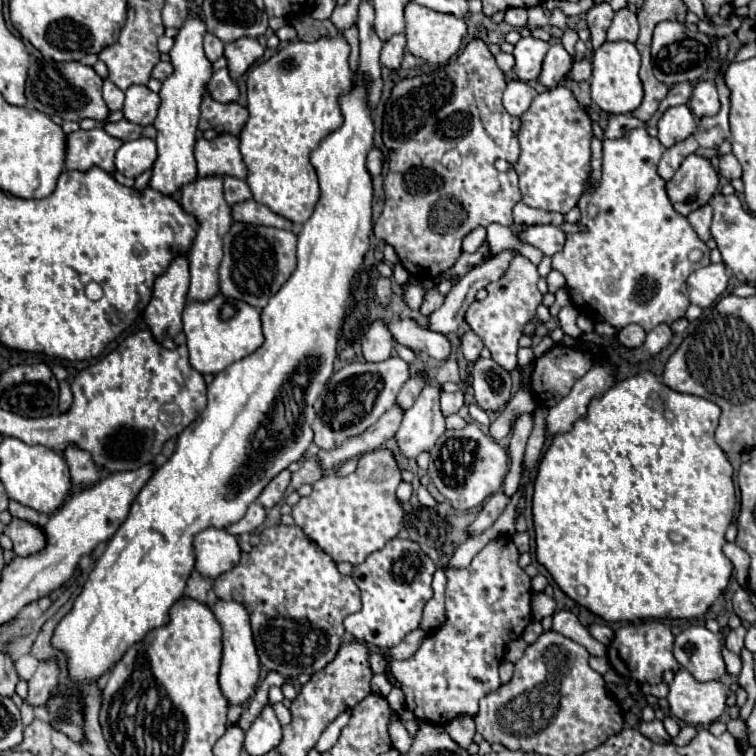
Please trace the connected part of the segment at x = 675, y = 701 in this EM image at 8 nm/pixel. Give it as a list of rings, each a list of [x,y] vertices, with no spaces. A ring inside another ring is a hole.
[[[685,669],[677,671],[675,679],[669,683],[669,695],[667,695],[669,709],[677,719],[689,725],[709,725],[715,719],[719,719],[721,713],[725,711],[725,699],[727,699],[727,685],[723,685],[721,681],[707,681],[707,683],[695,681],[693,675]]]

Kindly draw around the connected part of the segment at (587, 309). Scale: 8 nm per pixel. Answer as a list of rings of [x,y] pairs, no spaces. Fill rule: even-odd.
[[[633,129],[633,133],[627,133],[621,141],[605,139],[601,181],[595,185],[593,191],[589,191],[589,187],[593,185],[593,179],[589,177],[585,191],[577,203],[581,211],[581,219],[577,223],[583,225],[585,231],[569,233],[563,249],[553,255],[553,269],[563,273],[567,281],[565,289],[575,309],[591,321],[605,321],[611,323],[615,329],[637,323],[645,331],[651,331],[661,323],[671,325],[673,321],[681,319],[689,307],[685,279],[689,277],[689,273],[709,263],[709,249],[693,233],[687,219],[673,209],[665,193],[665,181],[657,173],[657,163],[663,151],[665,147],[659,143],[659,139],[649,137],[645,129]],[[587,203],[595,203],[599,207],[599,215],[595,219],[587,217]],[[691,249],[703,251],[703,259],[699,263],[689,261],[687,255]]]

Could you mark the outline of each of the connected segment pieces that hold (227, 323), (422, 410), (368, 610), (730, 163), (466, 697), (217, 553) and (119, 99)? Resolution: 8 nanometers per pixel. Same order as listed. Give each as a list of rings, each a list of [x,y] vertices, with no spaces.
[[[221,293],[207,301],[189,301],[183,311],[183,331],[187,335],[189,363],[203,375],[219,373],[227,365],[247,357],[263,345],[259,309],[245,301],[223,297]]]
[[[431,381],[423,387],[413,407],[405,411],[395,439],[407,457],[417,457],[421,451],[431,451],[437,437],[445,433],[445,417],[439,407],[439,397],[441,387]]]
[[[395,537],[393,541],[389,541],[385,545],[385,549],[373,553],[367,557],[365,563],[361,565],[355,565],[353,567],[353,581],[357,583],[357,587],[361,589],[361,601],[363,601],[363,607],[359,613],[353,613],[349,617],[345,617],[343,625],[345,625],[345,631],[351,635],[351,637],[361,637],[361,641],[373,645],[373,647],[395,647],[401,643],[401,639],[411,633],[413,629],[419,627],[419,621],[421,621],[421,611],[425,607],[425,603],[429,601],[429,597],[433,595],[433,589],[431,589],[431,581],[433,581],[433,573],[435,573],[435,565],[433,561],[427,557],[427,553],[415,543],[415,541],[409,541],[409,539],[399,539]]]
[[[727,153],[727,155],[721,155],[721,161],[719,161],[719,173],[731,181],[731,179],[739,179],[741,177],[741,165],[737,161],[737,157],[733,153]]]
[[[497,537],[473,557],[469,567],[445,567],[445,625],[427,635],[413,657],[389,661],[389,669],[405,693],[407,709],[419,719],[445,725],[461,713],[477,715],[479,701],[501,687],[497,669],[505,645],[519,639],[531,621],[531,577],[517,561],[519,551],[513,539]]]
[[[209,527],[195,537],[195,569],[207,577],[219,577],[237,565],[241,547],[235,535]]]
[[[105,79],[105,83],[103,83],[103,99],[105,99],[105,103],[107,103],[107,107],[109,107],[111,111],[123,109],[125,95],[123,95],[123,91],[121,91],[113,81],[109,81],[109,79]]]

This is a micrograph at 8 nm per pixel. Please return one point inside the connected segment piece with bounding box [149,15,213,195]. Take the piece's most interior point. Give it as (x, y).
(181, 93)

